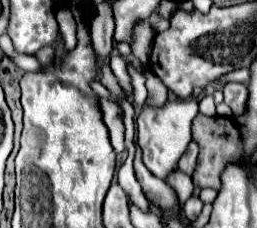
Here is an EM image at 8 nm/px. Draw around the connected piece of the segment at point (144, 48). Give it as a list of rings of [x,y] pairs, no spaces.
[[[148,21],[136,23],[136,27],[132,31],[132,43],[130,43],[132,55],[136,59],[140,59],[142,63],[146,63],[150,57],[150,51],[152,51],[152,41],[154,41],[154,31],[152,31],[150,23]]]

